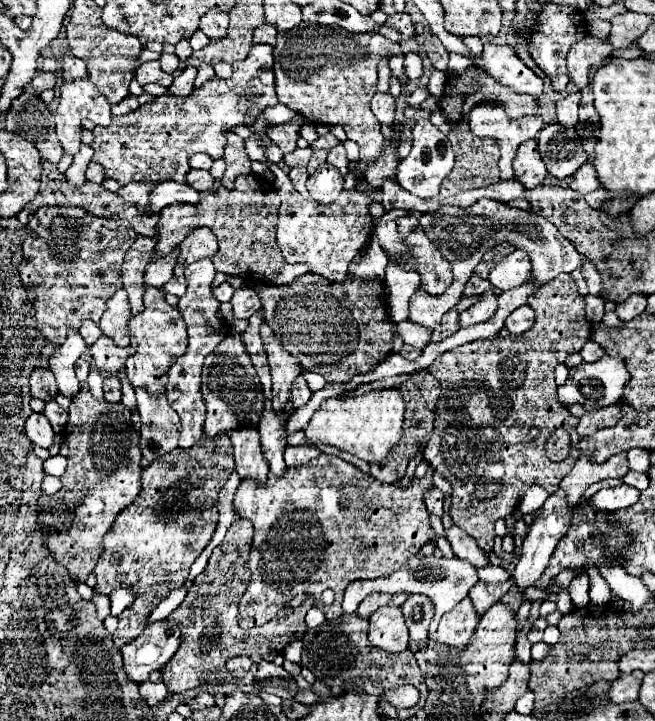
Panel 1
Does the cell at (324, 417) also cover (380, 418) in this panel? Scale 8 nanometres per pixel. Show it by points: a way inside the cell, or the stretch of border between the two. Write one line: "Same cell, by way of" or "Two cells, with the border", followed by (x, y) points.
Same cell, by way of (352, 418)

